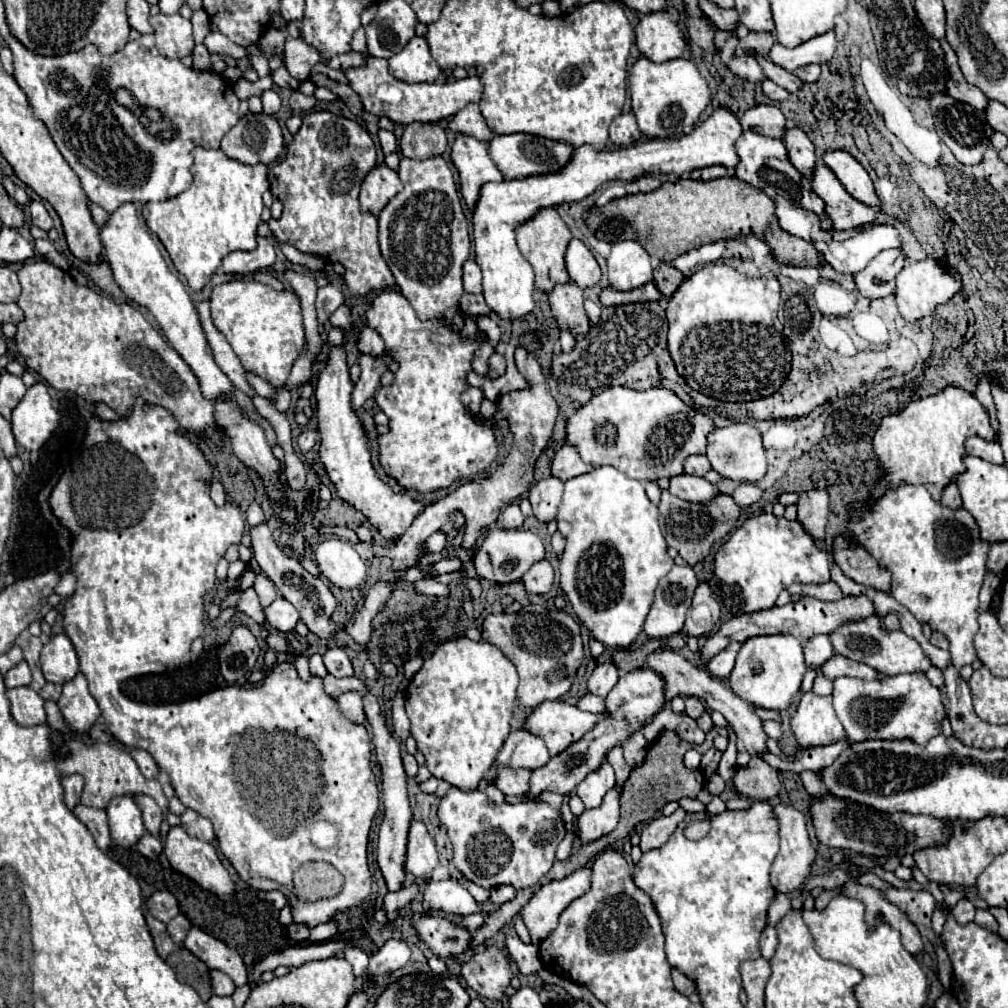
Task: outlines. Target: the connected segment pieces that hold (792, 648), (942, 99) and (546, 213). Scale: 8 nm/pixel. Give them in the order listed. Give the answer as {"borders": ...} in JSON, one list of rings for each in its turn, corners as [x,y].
{"borders":[[[[765,634],[747,638],[737,654],[735,668],[729,676],[731,690],[757,708],[783,710],[791,704],[791,698],[799,692],[801,678],[805,674],[803,646],[791,634]]],[[[931,94],[931,110],[935,116],[935,130],[939,138],[949,146],[949,150],[955,154],[955,158],[969,166],[983,162],[983,156],[991,144],[993,134],[993,128],[985,120],[985,112],[979,112],[963,102],[955,102],[951,96],[939,96],[939,94],[935,96]]],[[[555,206],[543,208],[543,210],[539,210],[539,214],[535,214],[535,218],[531,218],[531,222],[523,222],[523,226],[519,226],[519,230],[515,230],[515,236],[517,236],[517,246],[519,246],[521,254],[533,266],[535,286],[539,290],[549,292],[555,284],[569,280],[563,258],[565,258],[565,248],[573,236]]]]}

